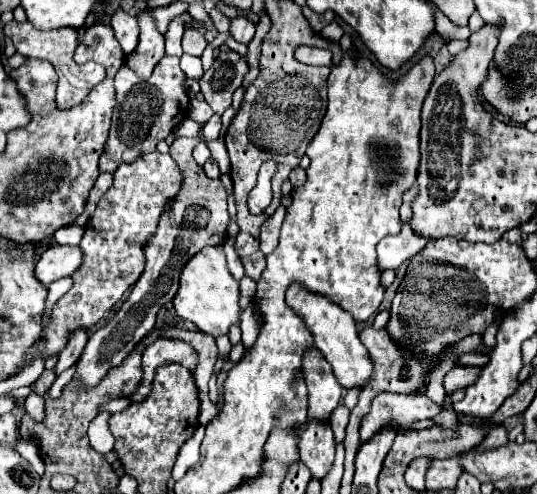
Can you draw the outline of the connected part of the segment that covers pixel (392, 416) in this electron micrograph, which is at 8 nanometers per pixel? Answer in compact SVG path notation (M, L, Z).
M381 391L373 397L369 413L363 417L359 433L361 441L369 441L381 427L393 423L397 427L405 427L417 419L433 419L443 413L445 407L433 403L425 395L399 395Z

